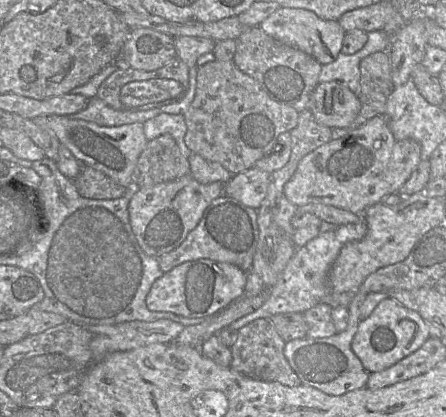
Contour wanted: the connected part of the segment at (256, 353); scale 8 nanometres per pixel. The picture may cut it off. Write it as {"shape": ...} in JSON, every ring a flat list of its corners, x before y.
{"shape":[[256,319,238,330,235,342,230,347,232,353,230,367,252,379,279,382,289,387,299,386,301,380,284,355,285,343,270,319]]}

